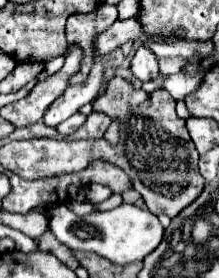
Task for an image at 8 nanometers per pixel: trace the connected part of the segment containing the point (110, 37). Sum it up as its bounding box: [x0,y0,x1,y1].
[96,18,154,56]

